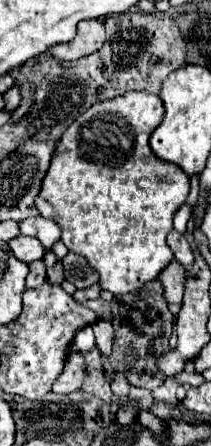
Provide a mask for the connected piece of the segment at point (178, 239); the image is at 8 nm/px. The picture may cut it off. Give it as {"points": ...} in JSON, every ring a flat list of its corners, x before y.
{"points":[[171,232,169,236,167,236,167,246,171,248,171,252,175,254,175,260,187,270,187,268,191,268,191,264,193,264,193,250,191,250,191,246,189,246,189,242,185,240,185,236,183,234,179,234,179,232]]}

